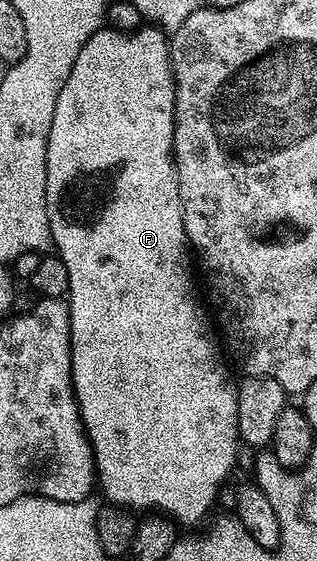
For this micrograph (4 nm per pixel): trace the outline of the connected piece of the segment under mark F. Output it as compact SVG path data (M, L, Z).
M153 24L136 30L99 29L79 49L79 56L71 67L71 74L63 84L55 103L50 138L47 140L47 188L45 207L55 247L55 254L65 265L65 278L69 281L69 347L71 372L77 407L85 425L85 435L93 449L93 463L97 465L96 485L105 493L104 501L123 506L130 511L156 512L172 520L178 527L197 526L209 514L221 485L229 478L237 462L239 447L238 383L233 382L225 367L226 355L208 317L201 318L197 298L193 295L193 278L189 275L191 254L187 249L183 208L179 200L177 165L173 162L173 109L175 108L175 80L173 62L169 58L170 39L166 31Z

